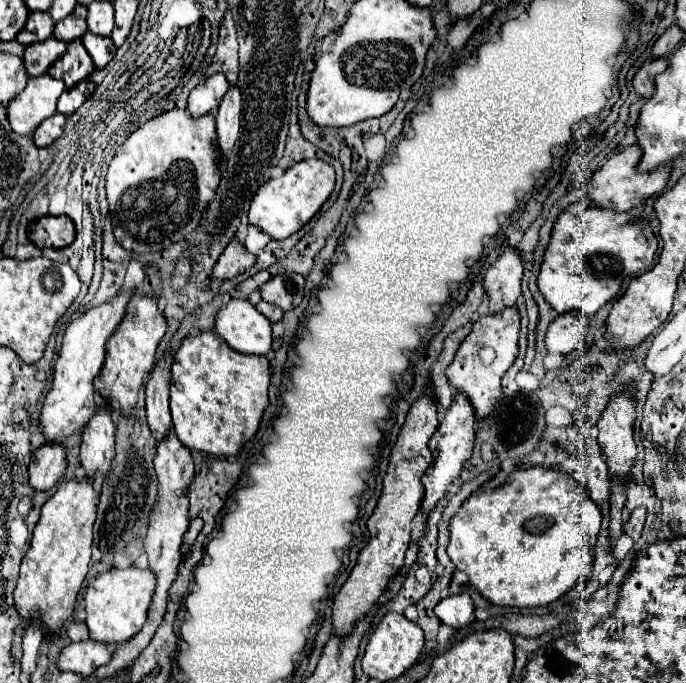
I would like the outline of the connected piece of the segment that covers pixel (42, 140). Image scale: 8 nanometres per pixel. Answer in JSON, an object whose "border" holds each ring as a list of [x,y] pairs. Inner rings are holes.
{"border":[[[55,113],[53,117],[45,119],[35,131],[35,145],[39,149],[49,147],[63,133],[63,127],[65,127],[65,115],[61,113]]]}

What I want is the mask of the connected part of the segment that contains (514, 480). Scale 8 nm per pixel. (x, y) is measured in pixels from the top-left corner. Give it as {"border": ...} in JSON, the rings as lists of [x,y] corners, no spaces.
{"border":[[[529,467],[513,471],[507,483],[497,489],[471,495],[453,517],[449,529],[449,559],[487,601],[501,607],[545,607],[591,573],[593,547],[601,529],[601,511],[577,481],[553,469]]]}

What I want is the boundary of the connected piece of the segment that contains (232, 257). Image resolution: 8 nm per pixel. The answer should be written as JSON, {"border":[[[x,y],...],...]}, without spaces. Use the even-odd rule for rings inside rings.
{"border":[[[231,239],[231,243],[225,247],[221,257],[217,259],[213,267],[213,277],[225,281],[239,273],[245,273],[255,263],[255,255],[251,255],[237,239]]]}

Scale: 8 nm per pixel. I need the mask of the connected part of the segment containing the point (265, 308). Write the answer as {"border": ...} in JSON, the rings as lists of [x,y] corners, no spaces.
{"border":[[[259,301],[259,303],[257,303],[257,309],[259,309],[271,323],[281,321],[281,317],[283,317],[283,311],[281,311],[279,307],[275,307],[275,305],[271,305],[271,303],[265,303],[265,301]]]}

